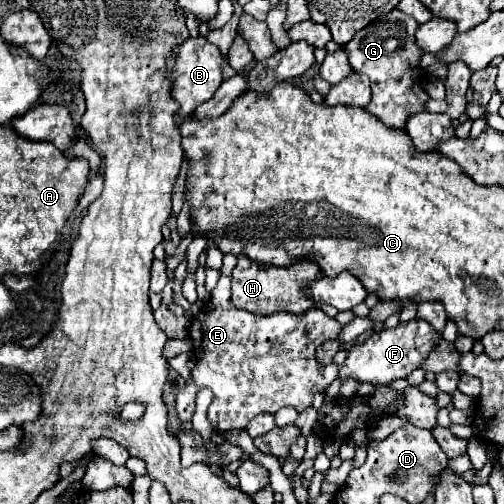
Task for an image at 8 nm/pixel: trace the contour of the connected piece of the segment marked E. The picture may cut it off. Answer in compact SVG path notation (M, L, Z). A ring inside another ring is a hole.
M220 275L218 285L210 293L210 301L190 325L196 367L192 369L192 383L186 383L176 395L178 417L182 421L192 419L194 397L200 387L208 387L214 395L208 407L208 419L220 433L246 429L258 413L276 413L284 405L302 411L312 405L314 389L324 391L338 377L338 365L322 366L314 353L318 345L338 339L340 333L342 325L316 307L298 315L256 315L238 309L230 299L230 277Z

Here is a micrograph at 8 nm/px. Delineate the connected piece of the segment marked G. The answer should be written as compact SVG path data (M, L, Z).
M394 9L382 15L382 19L368 23L366 29L358 31L358 35L354 35L350 43L346 43L350 67L356 73L366 73L370 77L372 101L368 103L366 111L376 115L384 125L392 125L396 129L404 129L406 119L410 119L410 115L414 113L424 111L426 101L430 99L424 87L418 87L418 79L412 79L412 71L420 67L420 59L424 55L414 37L418 27L420 25L412 17Z

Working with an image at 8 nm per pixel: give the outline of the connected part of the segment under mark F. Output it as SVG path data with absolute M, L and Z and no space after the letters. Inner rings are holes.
M412 319L408 323L398 323L398 327L394 329L376 331L362 345L348 349L348 359L344 365L340 365L340 377L354 377L360 383L372 385L386 385L400 377L408 377L414 369L422 367L440 339L442 333L434 331L434 327L430 327L430 323L426 323L424 319Z

